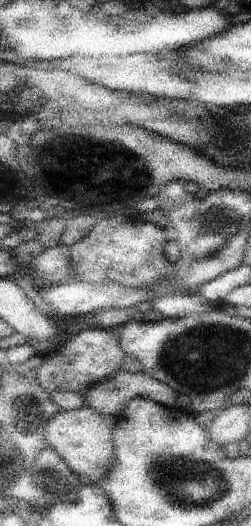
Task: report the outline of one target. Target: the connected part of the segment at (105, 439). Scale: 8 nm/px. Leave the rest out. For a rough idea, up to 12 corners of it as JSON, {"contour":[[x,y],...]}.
{"contour":[[86,406],[61,410],[45,428],[48,445],[81,485],[117,464],[117,417]]}

